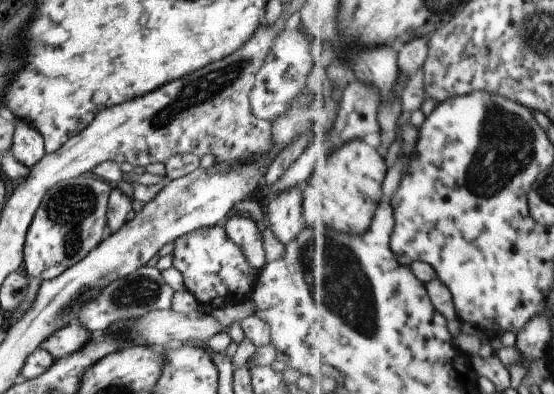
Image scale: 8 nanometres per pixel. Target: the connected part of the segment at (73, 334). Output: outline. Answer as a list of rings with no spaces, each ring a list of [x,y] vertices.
[[[77,323],[69,324],[52,332],[36,349],[44,349],[52,359],[60,359],[78,351],[91,336],[92,333],[84,331]]]

